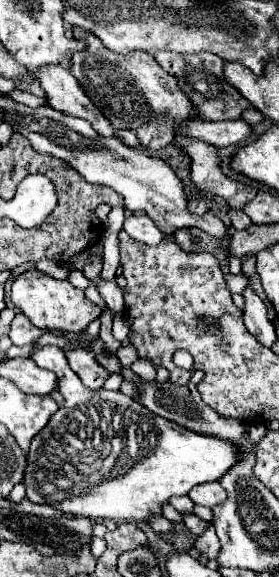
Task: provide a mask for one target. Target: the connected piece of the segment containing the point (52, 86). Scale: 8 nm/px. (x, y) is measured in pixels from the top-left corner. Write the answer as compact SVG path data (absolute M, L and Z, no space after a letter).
M46 65L40 71L38 77L48 103L52 107L56 107L62 113L68 113L72 117L82 117L86 121L92 123L92 127L102 133L104 137L114 135L112 123L100 113L100 109L86 97L86 93L82 91L82 87L78 85L78 81L74 79L74 75L70 71L66 71L60 65Z

